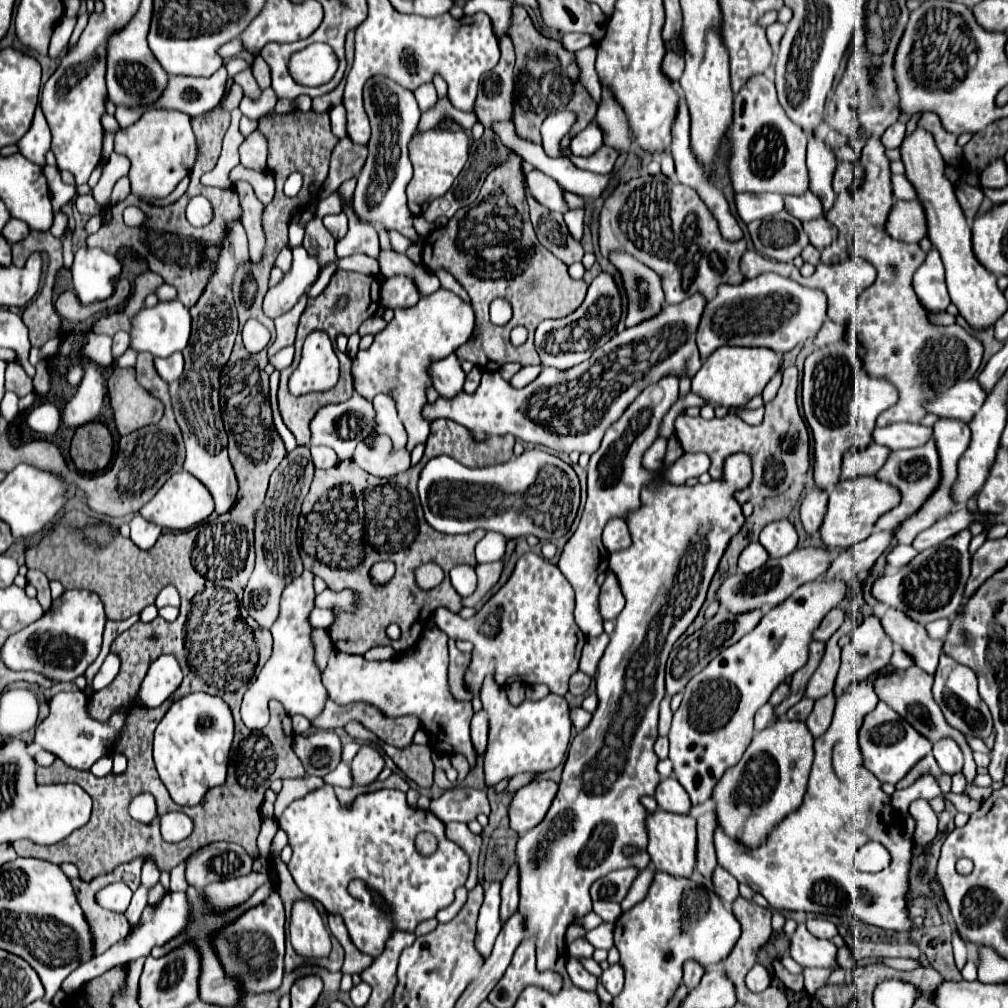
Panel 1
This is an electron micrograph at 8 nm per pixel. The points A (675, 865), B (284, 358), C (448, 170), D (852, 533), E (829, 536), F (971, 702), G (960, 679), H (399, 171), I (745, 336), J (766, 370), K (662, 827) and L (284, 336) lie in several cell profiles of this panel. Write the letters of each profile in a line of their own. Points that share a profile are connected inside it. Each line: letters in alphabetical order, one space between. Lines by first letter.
A K
B
C
D E
F G
H
I
J
L

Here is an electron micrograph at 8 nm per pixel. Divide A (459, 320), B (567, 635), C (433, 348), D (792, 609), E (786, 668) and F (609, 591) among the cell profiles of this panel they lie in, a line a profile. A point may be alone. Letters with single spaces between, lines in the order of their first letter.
A C
B
D E
F

